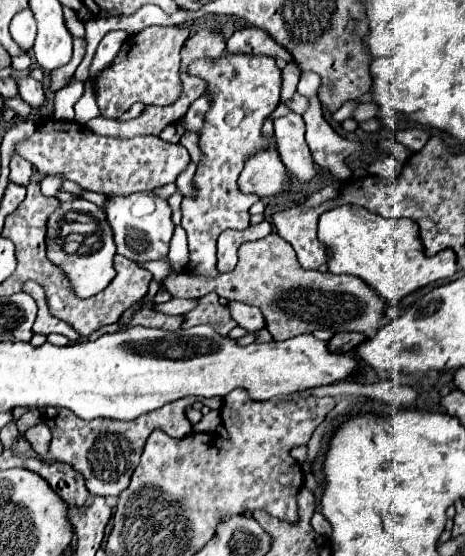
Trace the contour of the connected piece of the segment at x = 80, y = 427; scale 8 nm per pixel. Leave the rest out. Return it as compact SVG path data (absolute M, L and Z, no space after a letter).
M189 396L189 399L167 403L165 407L161 407L149 415L141 415L133 421L113 421L113 419L85 421L85 419L79 419L77 415L73 415L73 411L69 411L69 409L47 407L43 421L49 425L49 429L53 433L49 457L55 461L69 463L71 467L81 471L91 495L119 497L121 491L125 491L125 487L129 487L129 479L139 463L141 449L145 447L145 441L151 435L151 431L161 429L161 431L167 431L167 435L171 435L175 439L183 439L185 435L191 433L191 423L185 417L185 407L195 401L201 401L211 410L221 409L223 404L223 399L217 396L210 399Z

